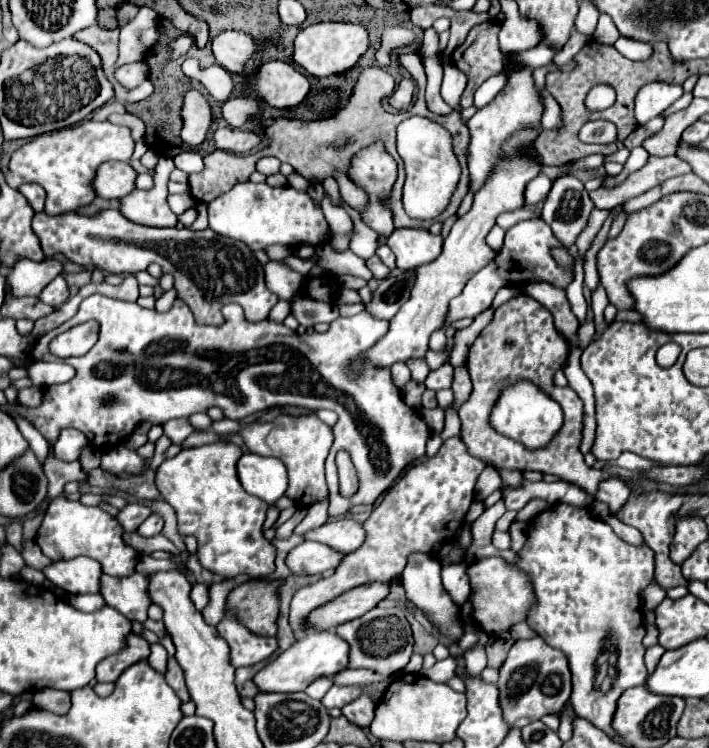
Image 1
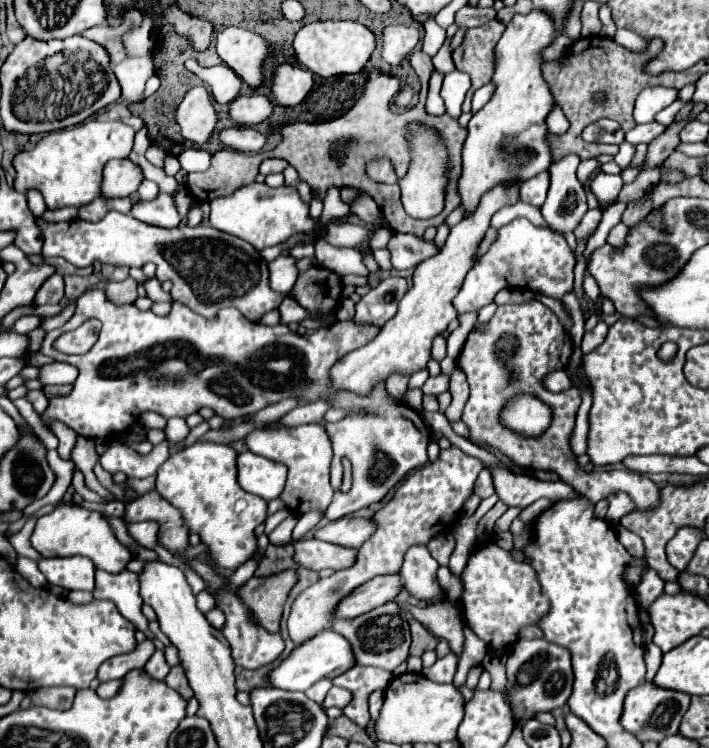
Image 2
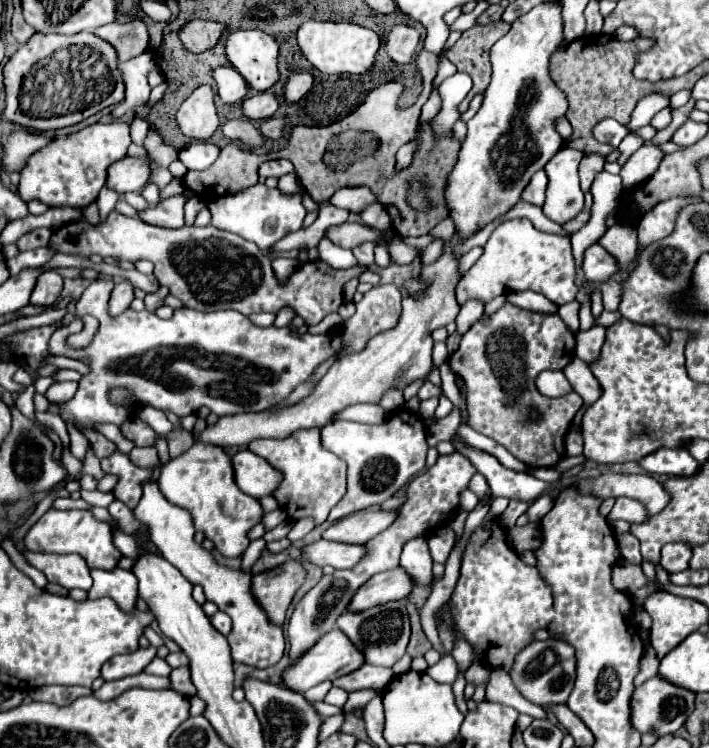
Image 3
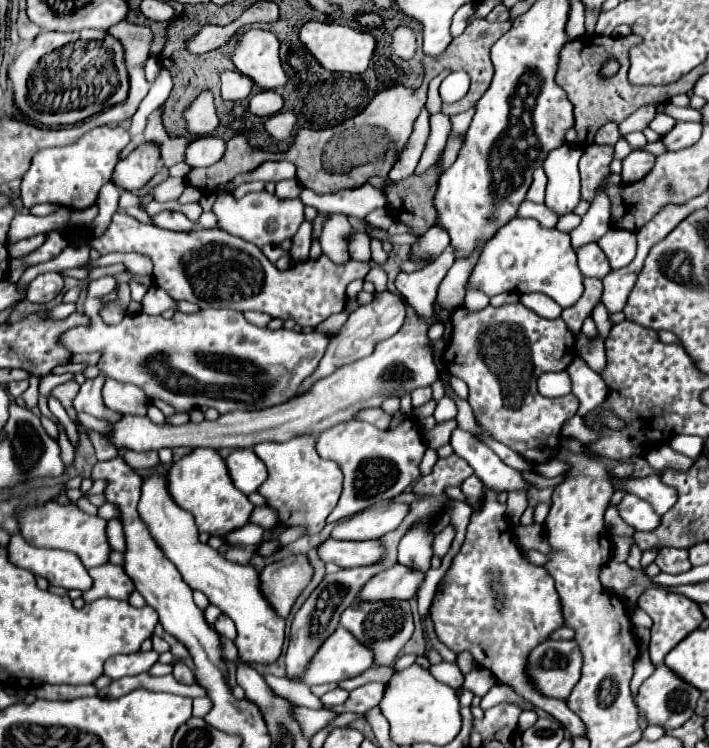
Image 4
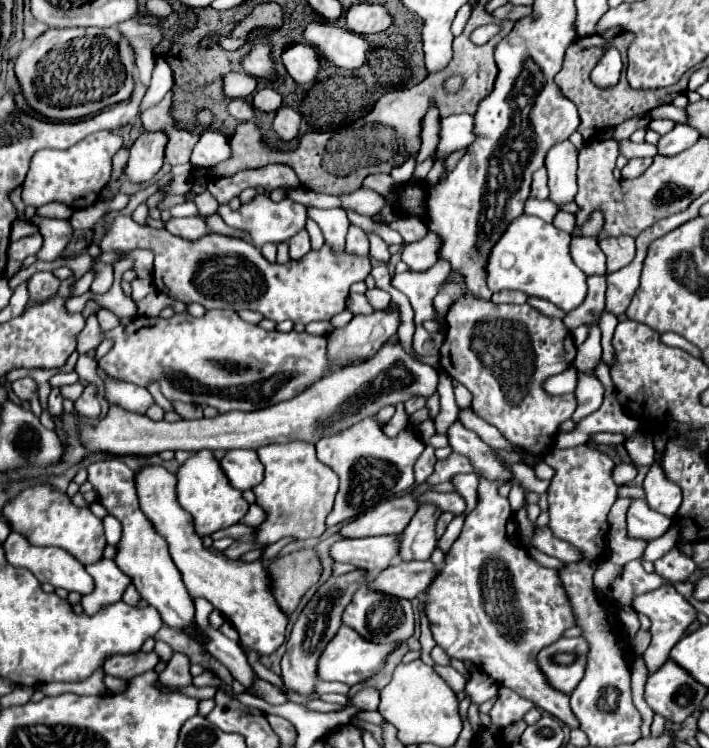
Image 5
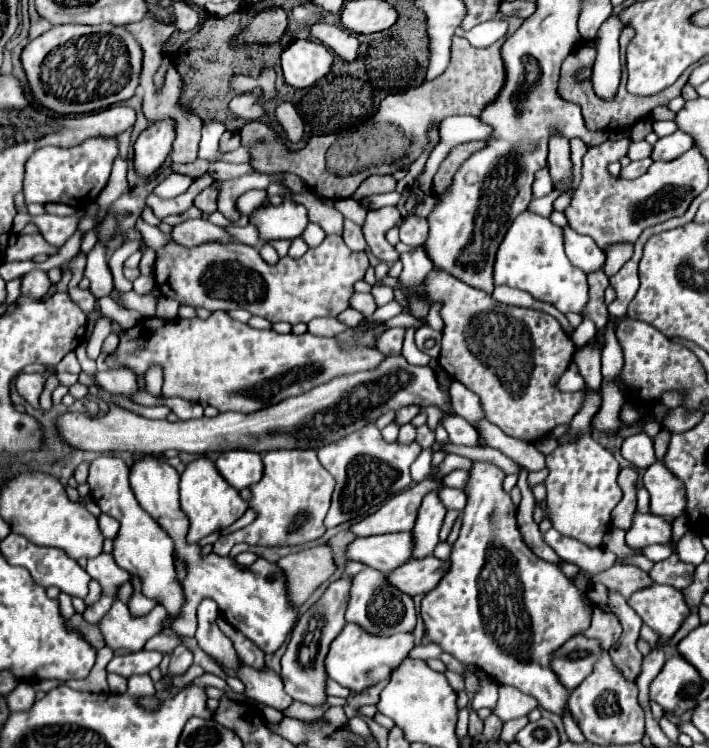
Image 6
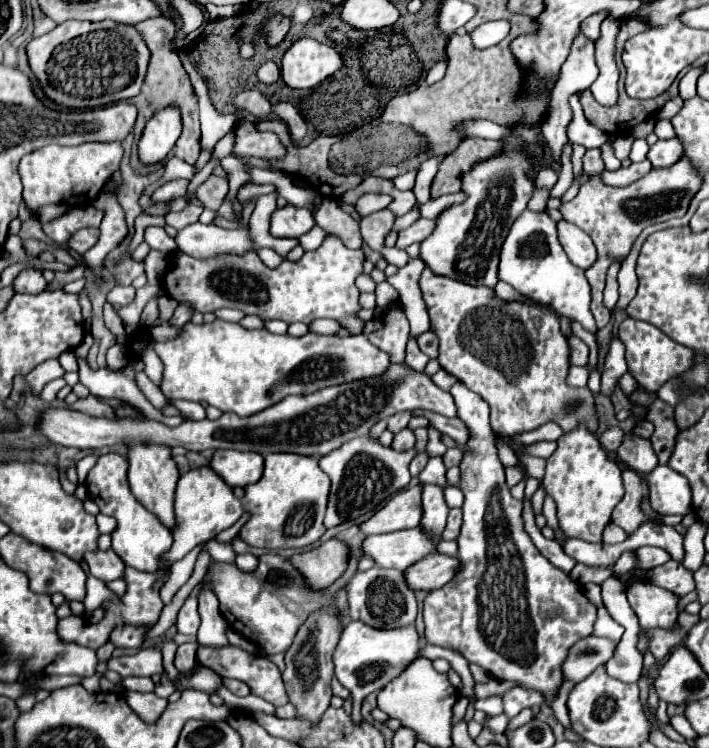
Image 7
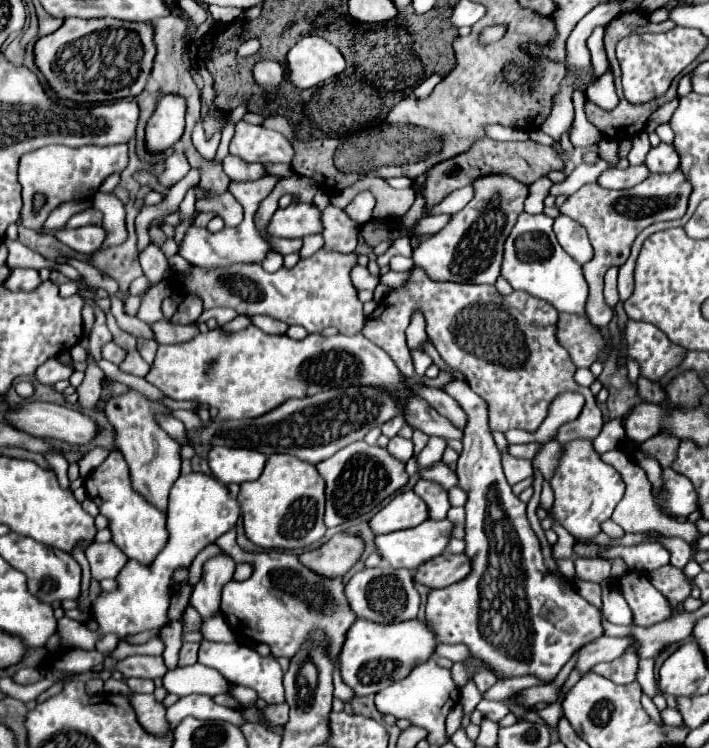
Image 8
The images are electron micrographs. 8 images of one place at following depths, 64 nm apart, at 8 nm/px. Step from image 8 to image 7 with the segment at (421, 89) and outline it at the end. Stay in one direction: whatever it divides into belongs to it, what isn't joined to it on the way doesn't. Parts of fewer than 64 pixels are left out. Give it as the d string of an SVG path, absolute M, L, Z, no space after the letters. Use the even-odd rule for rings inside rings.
M438 60L438 62L430 68L430 72L428 72L428 76L426 76L426 84L430 86L430 84L438 82L438 80L444 76L444 72L446 72L446 62L444 62L444 60Z

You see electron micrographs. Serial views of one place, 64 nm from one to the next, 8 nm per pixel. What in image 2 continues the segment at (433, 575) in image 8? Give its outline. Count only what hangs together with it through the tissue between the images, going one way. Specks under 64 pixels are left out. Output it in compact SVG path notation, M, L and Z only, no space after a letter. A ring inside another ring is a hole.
M376 576L350 592L340 604L336 606L334 618L354 618L360 614L370 612L376 606L390 602L400 592L400 576Z

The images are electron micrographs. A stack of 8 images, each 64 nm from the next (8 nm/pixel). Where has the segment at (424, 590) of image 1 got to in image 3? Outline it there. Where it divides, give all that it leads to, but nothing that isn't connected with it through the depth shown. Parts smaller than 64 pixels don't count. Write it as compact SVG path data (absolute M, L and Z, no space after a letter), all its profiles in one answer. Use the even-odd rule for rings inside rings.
M416 538L406 542L400 558L400 566L412 576L412 582L416 586L430 588L434 582L432 574L432 558L428 552L428 538Z

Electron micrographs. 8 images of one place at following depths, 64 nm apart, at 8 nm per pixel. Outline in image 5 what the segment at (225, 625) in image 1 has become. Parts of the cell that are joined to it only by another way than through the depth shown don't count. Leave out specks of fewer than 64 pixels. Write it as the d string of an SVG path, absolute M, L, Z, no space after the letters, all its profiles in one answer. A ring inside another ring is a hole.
M152 464L144 466L140 474L136 474L136 490L144 516L152 522L152 526L156 526L156 532L162 534L164 540L168 542L170 556L176 562L188 592L194 594L194 598L202 596L210 600L214 608L218 608L224 616L228 616L226 620L238 630L240 646L246 654L248 652L256 652L258 656L274 654L284 642L288 616L280 612L280 606L270 594L268 572L262 566L262 562L230 560L222 552L216 552L214 548L212 550L204 548L202 538L196 536L194 532L192 516L186 510L182 510L182 506L176 500L176 476L164 470L162 466L152 466Z

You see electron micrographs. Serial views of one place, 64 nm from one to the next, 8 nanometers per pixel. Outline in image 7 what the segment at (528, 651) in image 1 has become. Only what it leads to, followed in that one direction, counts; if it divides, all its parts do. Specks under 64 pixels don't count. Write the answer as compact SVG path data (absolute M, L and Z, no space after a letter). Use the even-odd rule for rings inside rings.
M586 636L584 640L578 640L568 650L568 656L564 664L560 666L564 680L578 684L580 680L588 678L590 672L594 672L600 664L612 658L614 648L616 648L616 642L606 640L606 638Z

